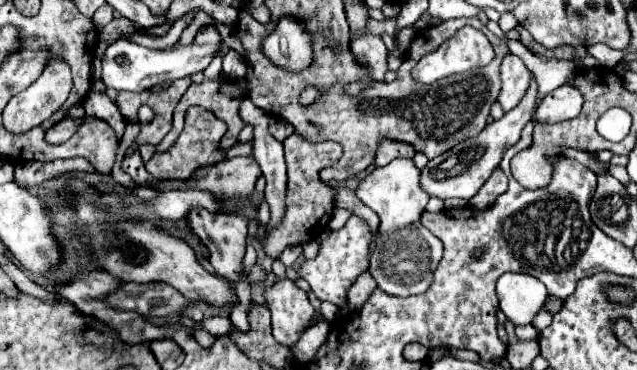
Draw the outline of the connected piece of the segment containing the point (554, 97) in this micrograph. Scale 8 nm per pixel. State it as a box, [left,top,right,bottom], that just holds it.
[533,83,583,125]

